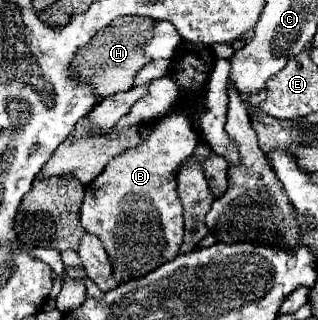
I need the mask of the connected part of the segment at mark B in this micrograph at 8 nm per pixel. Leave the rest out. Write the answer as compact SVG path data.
M172 112L164 116L136 148L112 158L108 166L86 184L80 222L86 232L102 240L112 258L114 276L120 282L140 278L178 256L184 224L182 204L176 192L176 174L196 144L198 136L192 132L190 120L182 112Z

